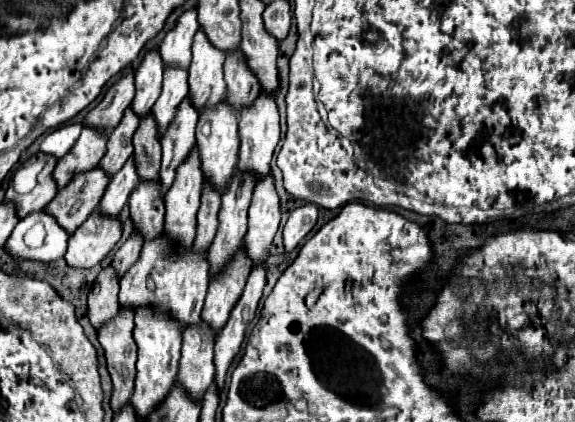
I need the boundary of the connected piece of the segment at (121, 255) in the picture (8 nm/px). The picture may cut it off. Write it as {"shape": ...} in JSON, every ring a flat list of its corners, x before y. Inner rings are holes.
{"shape":[[132,233,130,239,118,249,118,253,114,255,114,261,112,261,112,267,118,275,118,279,122,279,126,275,126,271,138,261,140,257,140,249,142,249,142,237,138,237,138,233]]}

